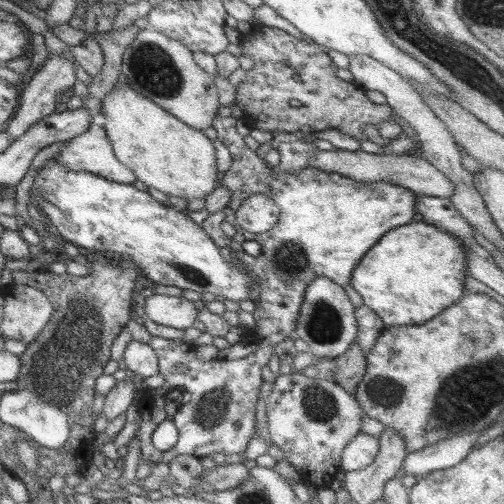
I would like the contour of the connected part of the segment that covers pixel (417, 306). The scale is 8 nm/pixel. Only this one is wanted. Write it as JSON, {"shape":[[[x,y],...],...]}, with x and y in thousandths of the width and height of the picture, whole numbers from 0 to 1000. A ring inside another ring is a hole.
{"shape":[[[823,435],[772,456],[734,492],[698,542],[696,569],[764,647],[813,647],[841,643],[909,599],[925,581],[925,548],[923,492],[915,476]]]}

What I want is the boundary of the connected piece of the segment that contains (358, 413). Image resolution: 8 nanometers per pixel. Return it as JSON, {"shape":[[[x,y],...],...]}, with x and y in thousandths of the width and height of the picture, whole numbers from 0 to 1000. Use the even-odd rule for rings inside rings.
{"shape":[[[601,738],[558,742],[542,758],[540,780],[528,794],[528,813],[536,869],[595,940],[599,958],[639,968],[655,964],[665,948],[677,946],[677,905],[683,887],[716,857],[716,833],[724,821],[700,782],[687,778],[687,772],[675,770],[659,754],[611,750]]]}

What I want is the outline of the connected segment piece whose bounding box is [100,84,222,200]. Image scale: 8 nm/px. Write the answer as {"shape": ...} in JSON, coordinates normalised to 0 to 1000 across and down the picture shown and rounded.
{"shape":[[[226,173],[210,196],[202,196],[198,226],[204,234],[202,254],[218,278],[218,288],[230,313],[252,329],[278,361],[292,371],[306,373],[329,389],[367,397],[409,395],[417,383],[431,377],[440,343],[429,331],[429,296],[421,278],[415,278],[401,258],[385,258],[339,230],[313,206],[274,187],[254,173]]]}

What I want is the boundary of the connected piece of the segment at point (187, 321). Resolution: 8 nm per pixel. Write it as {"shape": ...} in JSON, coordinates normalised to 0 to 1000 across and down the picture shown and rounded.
{"shape":[[[304,583],[288,593],[288,629],[321,647],[369,657],[391,633],[395,603],[363,587]]]}

